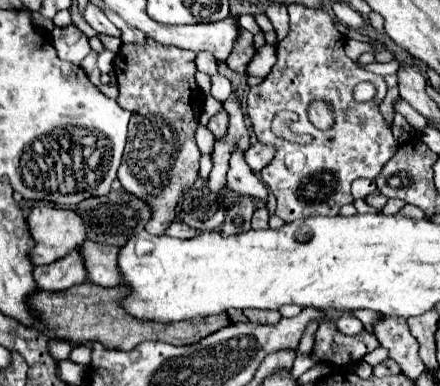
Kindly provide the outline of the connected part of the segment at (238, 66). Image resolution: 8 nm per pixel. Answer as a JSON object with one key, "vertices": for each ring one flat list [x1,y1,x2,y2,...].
{"vertices":[[232,16,236,26,238,26,238,42,234,42,234,50,230,52,230,58,226,60,228,68,234,72,246,72,248,62,254,56,254,44,252,44,252,34,248,30,244,30,238,24,238,16]]}

